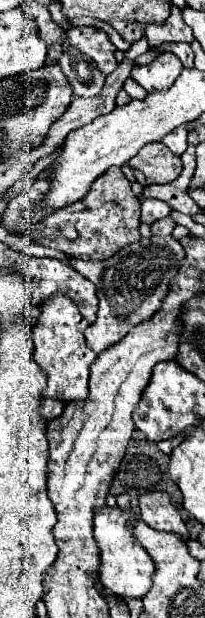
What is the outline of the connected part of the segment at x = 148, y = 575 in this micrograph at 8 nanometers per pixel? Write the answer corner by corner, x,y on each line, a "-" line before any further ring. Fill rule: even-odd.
103,507
97,511
93,533
99,545
99,559
101,559
99,581
103,587
113,591
115,595
121,595
127,599
139,599
153,585
155,565
153,565
153,559
145,551
141,551
139,545
135,545
135,539
127,529
127,521
129,521
129,515
123,513
119,507

